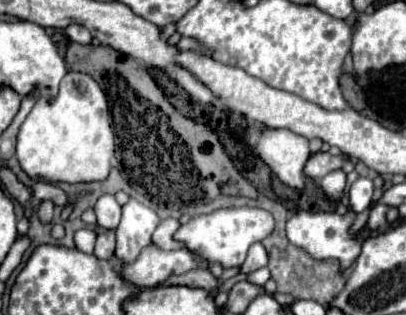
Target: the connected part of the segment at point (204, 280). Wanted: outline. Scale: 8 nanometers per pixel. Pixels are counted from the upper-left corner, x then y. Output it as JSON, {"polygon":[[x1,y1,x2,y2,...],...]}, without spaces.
{"polygon":[[195,269,191,273,179,275,179,277,169,277,167,281,163,281,165,285,189,285,189,287,201,287,205,291,217,291,221,287,219,279,209,271,209,269]]}

